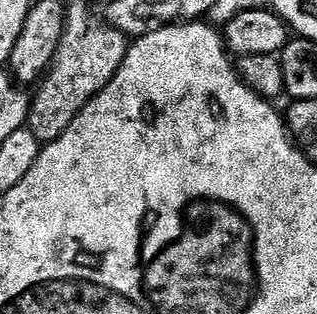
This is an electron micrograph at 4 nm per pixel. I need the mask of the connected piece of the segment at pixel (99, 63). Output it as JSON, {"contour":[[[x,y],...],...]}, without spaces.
{"contour":[[[85,16],[66,23],[53,63],[36,85],[37,93],[32,93],[27,126],[42,145],[50,144],[59,138],[59,134],[63,134],[63,130],[67,130],[67,126],[71,126],[73,119],[89,105],[91,98],[100,94],[111,78],[115,78],[119,66],[123,66],[127,58],[130,37],[124,36],[118,28],[112,28],[108,22],[100,23],[92,24]]]}

